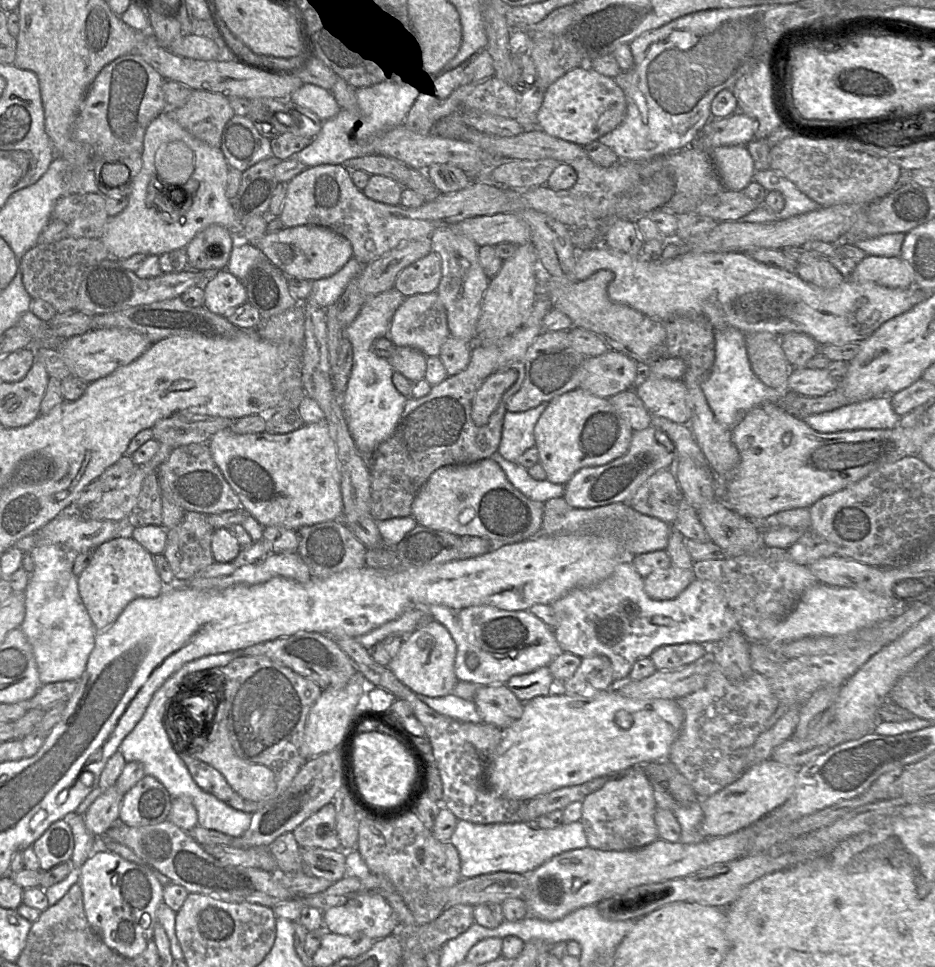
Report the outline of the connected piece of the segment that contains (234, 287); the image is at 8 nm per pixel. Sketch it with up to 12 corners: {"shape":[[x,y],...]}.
{"shape":[[227,269],[207,280],[204,307],[224,317],[247,302]]}

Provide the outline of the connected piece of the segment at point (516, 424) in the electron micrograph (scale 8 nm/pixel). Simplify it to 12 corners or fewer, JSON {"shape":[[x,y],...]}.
{"shape":[[547,402],[506,411],[497,452],[518,463],[535,445],[534,427]]}

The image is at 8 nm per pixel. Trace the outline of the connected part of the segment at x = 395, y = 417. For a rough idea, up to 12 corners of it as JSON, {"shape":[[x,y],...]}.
{"shape":[[395,287],[367,298],[344,329],[353,365],[341,407],[365,456],[391,436],[408,399],[388,336],[405,298]]}

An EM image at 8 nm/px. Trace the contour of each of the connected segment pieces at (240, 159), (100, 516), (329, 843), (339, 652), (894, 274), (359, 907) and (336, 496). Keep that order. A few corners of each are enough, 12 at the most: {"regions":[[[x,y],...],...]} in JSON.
{"regions":[[[248,116],[224,126],[220,147],[228,166],[243,172],[274,157]],[[160,444],[127,485],[104,492],[81,513],[97,521],[126,519],[138,503],[144,479],[172,449]],[[328,803],[293,830],[302,849],[340,849]],[[318,632],[254,644],[322,689],[342,688],[358,672],[335,640]],[[867,255],[849,278],[890,288],[914,286],[900,256]],[[380,893],[323,911],[331,933],[375,941],[399,927]],[[325,420],[207,446],[263,527],[343,517]]]}

